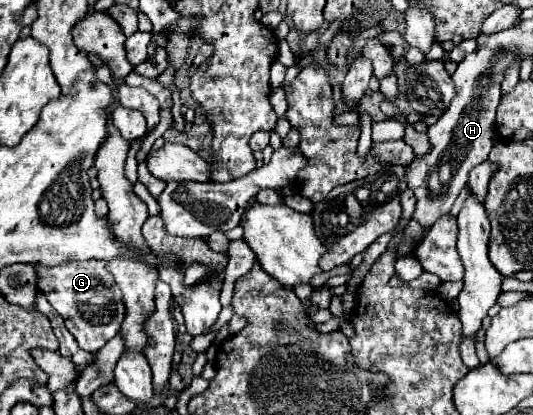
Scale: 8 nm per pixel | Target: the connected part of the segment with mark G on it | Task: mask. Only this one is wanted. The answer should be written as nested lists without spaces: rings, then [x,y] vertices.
[[[69,261],[45,269],[37,265],[37,275],[39,289],[45,293],[51,307],[65,319],[65,327],[83,351],[97,353],[111,337],[117,335],[125,317],[125,305],[121,301],[121,291],[103,261]]]

